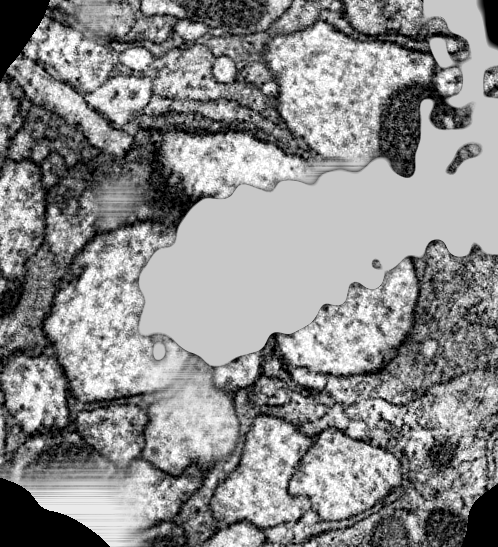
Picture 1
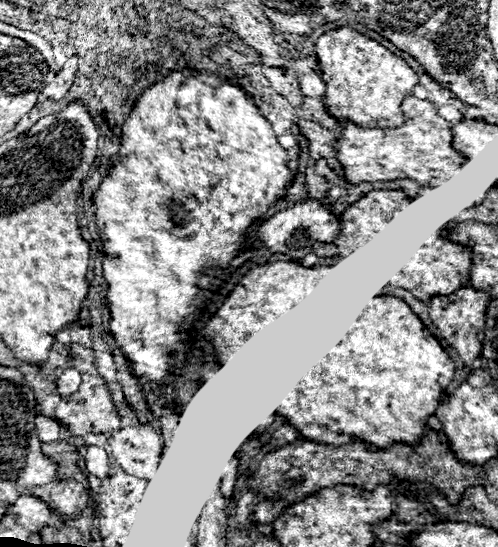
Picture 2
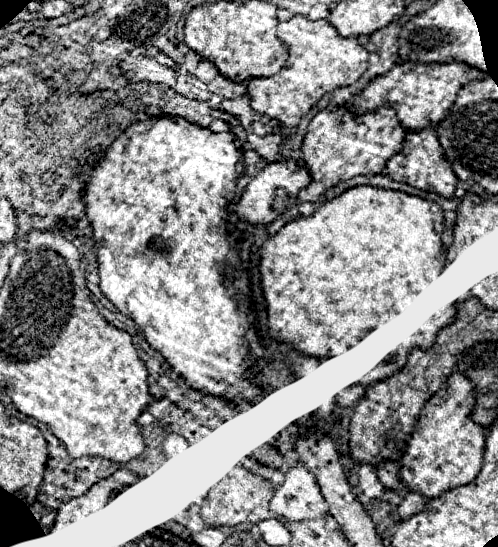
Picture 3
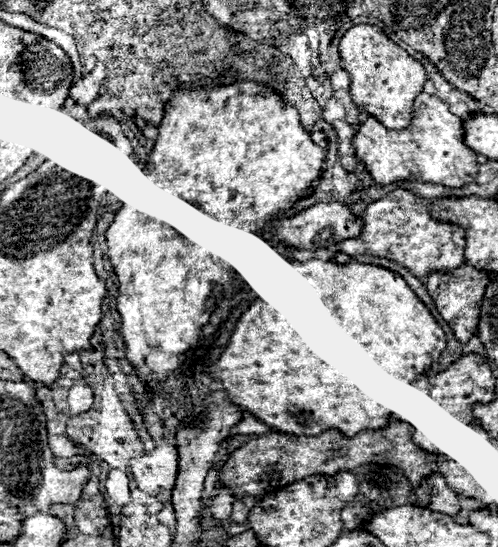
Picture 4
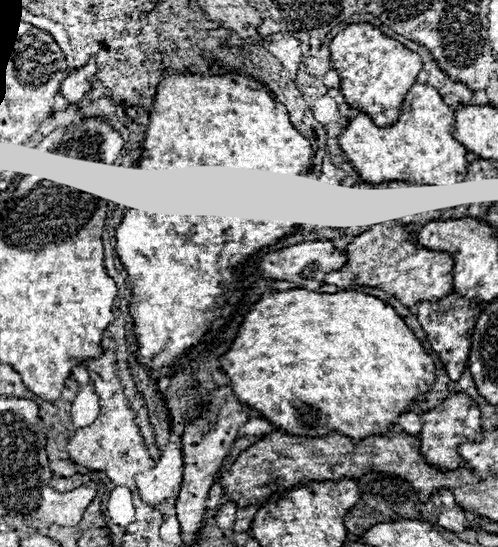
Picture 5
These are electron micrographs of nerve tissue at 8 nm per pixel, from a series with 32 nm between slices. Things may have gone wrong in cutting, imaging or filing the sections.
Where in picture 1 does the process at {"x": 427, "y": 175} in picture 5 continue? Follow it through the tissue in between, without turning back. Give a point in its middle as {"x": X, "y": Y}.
{"x": 256, "y": 491}

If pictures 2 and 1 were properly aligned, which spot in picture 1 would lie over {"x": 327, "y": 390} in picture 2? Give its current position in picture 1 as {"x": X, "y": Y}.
{"x": 132, "y": 275}

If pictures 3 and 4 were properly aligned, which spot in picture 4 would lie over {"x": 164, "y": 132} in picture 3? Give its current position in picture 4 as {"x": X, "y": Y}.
{"x": 270, "y": 112}

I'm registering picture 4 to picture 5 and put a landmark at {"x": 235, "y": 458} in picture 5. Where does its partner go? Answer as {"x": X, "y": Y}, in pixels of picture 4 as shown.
{"x": 229, "y": 453}

